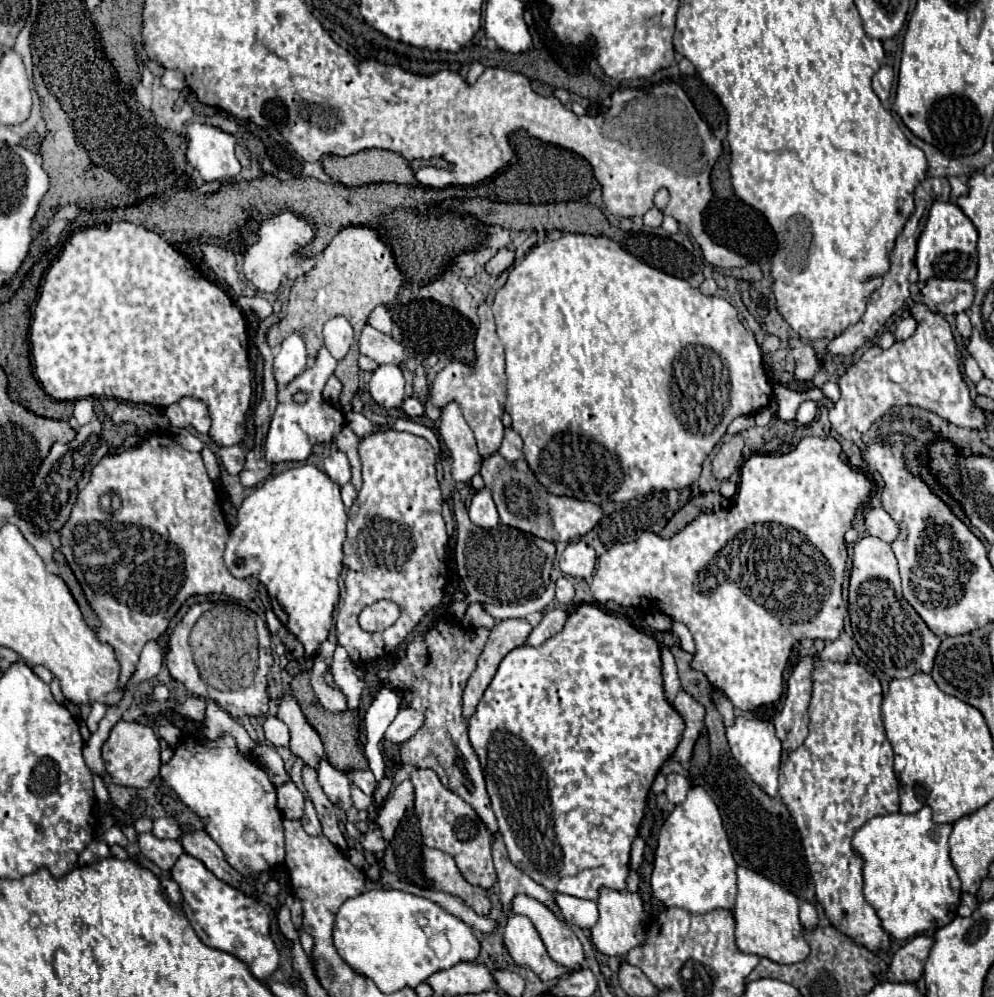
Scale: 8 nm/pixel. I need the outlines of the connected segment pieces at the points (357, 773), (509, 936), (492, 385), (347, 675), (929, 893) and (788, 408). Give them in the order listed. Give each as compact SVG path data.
M353 770L351 772L351 780L367 794L367 796L373 796L373 792L375 792L375 786L377 786L377 780L375 780L375 776L373 776L373 772L371 770Z
M509 916L503 930L503 942L515 964L531 968L541 980L555 980L569 972L569 968L559 966L549 958L535 926L527 916Z
M481 304L477 308L479 316L479 330L475 336L475 364L464 364L460 361L453 361L449 366L445 366L431 388L431 398L435 406L445 406L451 400L457 400L461 404L463 416L469 424L469 428L475 434L479 454L489 456L499 450L501 440L503 440L503 424L501 416L505 412L505 400L507 400L507 388L505 388L505 356L501 348L501 340L497 340L495 332L495 320L489 304Z
M337 644L335 654L333 654L333 666L331 666L333 678L337 682L337 686L341 688L341 692L347 696L347 704L349 708L357 710L361 704L361 694L363 694L363 682L357 676L357 668L355 664L349 660L349 654L345 650L345 646Z
M925 806L915 814L885 814L871 818L853 836L853 850L863 856L863 894L875 908L881 928L897 940L907 940L917 934L943 928L955 918L955 910L961 900L961 882L949 858L949 834L951 824L935 824L931 820L931 808Z
M773 384L773 394L779 402L779 418L783 422L789 422L789 420L795 420L795 414L797 414L797 408L799 404L803 404L805 400L819 400L827 406L833 406L831 400L827 400L821 390L805 390L805 392L795 392L795 390L787 390L783 386L777 386Z

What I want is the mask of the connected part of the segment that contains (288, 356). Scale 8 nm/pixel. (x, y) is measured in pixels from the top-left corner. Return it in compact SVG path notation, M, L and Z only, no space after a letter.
M291 334L281 342L281 350L273 362L273 376L279 386L287 386L307 366L305 342L299 334Z

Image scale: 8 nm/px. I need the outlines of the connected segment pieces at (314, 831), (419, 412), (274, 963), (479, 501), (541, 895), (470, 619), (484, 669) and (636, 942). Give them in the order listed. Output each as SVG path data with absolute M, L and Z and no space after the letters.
M311 800L305 802L305 814L303 814L301 822L303 822L305 830L307 830L311 836L319 836L319 834L321 834L321 822L319 822L319 818L317 818L317 812L315 812L315 806L313 806Z
M411 396L411 398L407 398L407 400L403 402L403 410L405 410L405 414L407 414L409 418L419 418L419 416L423 416L423 412L425 412L423 404L421 404L415 396Z
M181 854L179 860L171 868L171 878L181 886L183 894L183 912L189 918L197 936L201 936L203 944L211 948L233 954L241 952L241 958L249 964L251 974L257 980L269 978L279 966L279 952L269 936L269 916L263 904L257 898L245 896L243 892L231 888L223 880L219 880L213 872L205 868L205 864L189 854Z
M483 486L481 490L475 490L469 506L469 518L473 524L481 528L493 528L499 524L499 514L495 508L495 502L491 498L491 492Z
M501 832L493 834L493 862L495 862L497 876L499 876L501 902L503 902L505 910L511 910L511 900L515 894L527 894L527 896L543 902L545 906L551 906L555 894L547 892L541 884L537 884L533 878L529 878L517 866L513 866L513 862L509 860L509 856L505 852Z
M477 602L477 604L471 604L471 606L469 606L469 610L467 610L467 614L463 616L461 624L463 624L463 626L469 626L469 628L481 628L481 626L493 628L493 626L495 626L495 620L493 620L493 618L481 608L481 604Z
M509 618L497 622L497 626L491 630L489 640L477 660L477 668L469 676L469 682L463 690L463 718L469 722L469 718L475 712L475 706L479 704L485 688L489 686L489 680L493 680L493 672L497 672L497 664L505 658L507 652L517 648L517 644L523 644L529 636L531 628L527 622Z
M599 888L599 898L597 898L597 908L599 908L599 920L591 928L591 942L595 948L605 954L605 956L617 956L623 958L631 948L641 946L645 942L645 912L643 912L643 902L639 894L635 892L619 892L611 888Z

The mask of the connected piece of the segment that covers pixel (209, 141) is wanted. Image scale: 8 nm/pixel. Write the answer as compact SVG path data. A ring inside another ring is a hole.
M195 122L187 126L187 138L187 160L199 170L203 180L223 180L241 172L235 156L235 138L231 134Z

